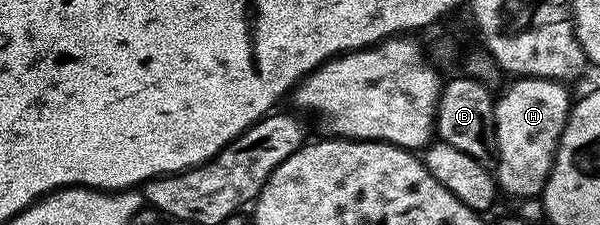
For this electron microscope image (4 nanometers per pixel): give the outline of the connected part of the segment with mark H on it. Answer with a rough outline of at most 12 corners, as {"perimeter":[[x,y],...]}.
{"perimeter":[[519,77],[494,104],[500,192],[545,189],[572,108]]}

